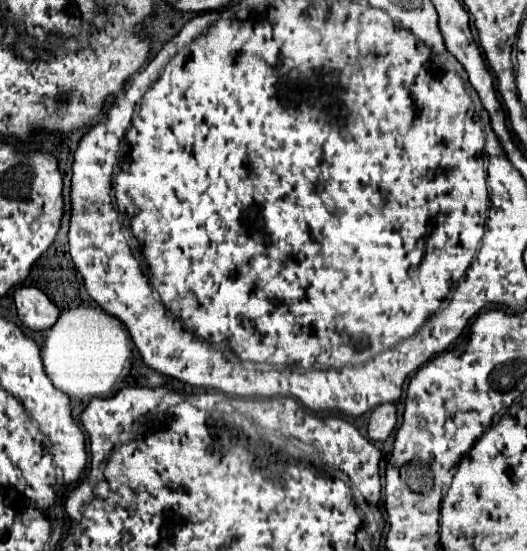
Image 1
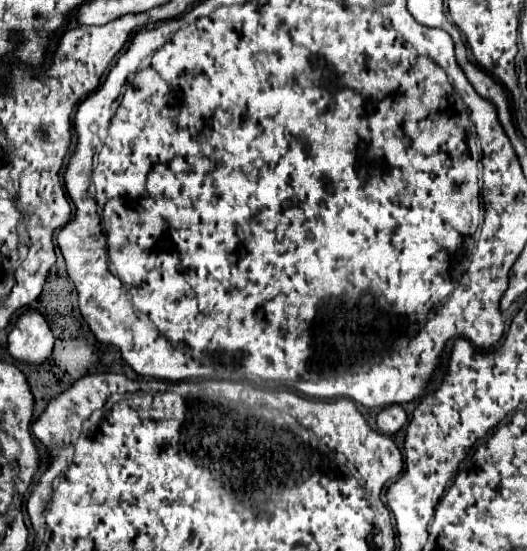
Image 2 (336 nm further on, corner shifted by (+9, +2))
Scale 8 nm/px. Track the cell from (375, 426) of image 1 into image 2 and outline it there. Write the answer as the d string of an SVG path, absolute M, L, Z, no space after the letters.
M394 404L394 406L386 406L378 412L376 416L376 424L378 430L384 434L394 434L398 432L404 424L406 424L406 412L402 410L402 406Z

